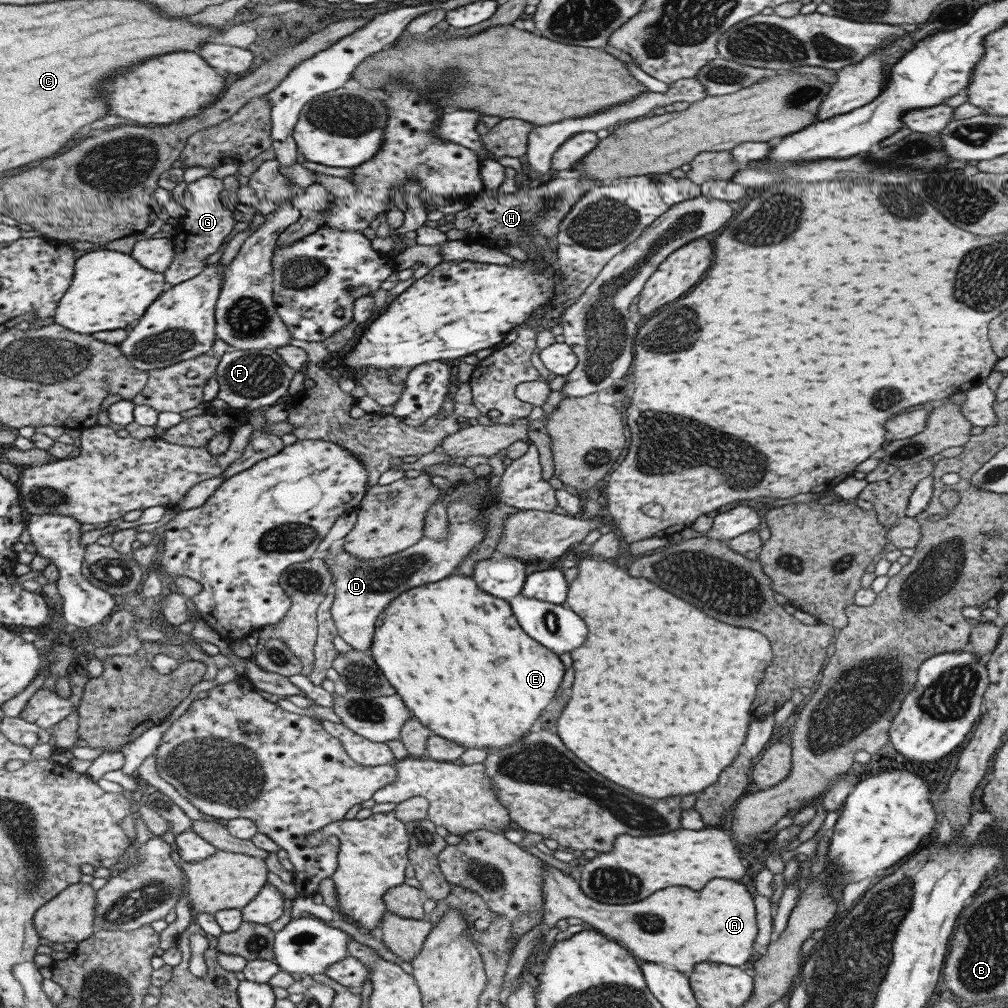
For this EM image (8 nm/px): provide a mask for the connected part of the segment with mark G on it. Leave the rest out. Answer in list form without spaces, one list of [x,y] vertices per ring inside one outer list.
[[[205,175],[187,183],[179,202],[185,208],[185,216],[179,218],[179,225],[174,229],[171,241],[173,256],[167,268],[162,271],[164,282],[171,286],[179,284],[193,276],[197,276],[205,266],[205,258],[213,254],[223,239],[233,230],[236,223],[232,218],[231,205],[219,201],[219,192],[222,190],[221,179]]]

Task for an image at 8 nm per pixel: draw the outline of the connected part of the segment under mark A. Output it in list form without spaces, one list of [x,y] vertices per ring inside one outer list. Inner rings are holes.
[[[544,863],[544,884],[542,885],[543,895],[543,916],[542,921],[535,927],[527,931],[523,938],[519,939],[507,960],[505,976],[501,989],[509,988],[511,980],[522,970],[523,962],[534,950],[540,936],[544,935],[549,928],[555,926],[557,920],[561,918],[579,918],[585,927],[593,928],[606,938],[618,943],[625,948],[637,961],[653,962],[653,964],[667,964],[667,967],[686,975],[693,970],[695,964],[699,962],[721,962],[733,967],[742,967],[753,954],[752,946],[756,939],[757,926],[754,910],[754,899],[749,896],[743,884],[737,884],[733,880],[711,880],[705,884],[703,890],[693,892],[689,888],[665,888],[659,892],[653,892],[653,896],[647,896],[645,900],[639,900],[635,904],[610,905],[597,902],[580,892],[577,879],[573,876],[566,876],[559,870]],[[647,920],[657,922],[659,926],[653,930],[645,930],[643,922],[649,924]]]

